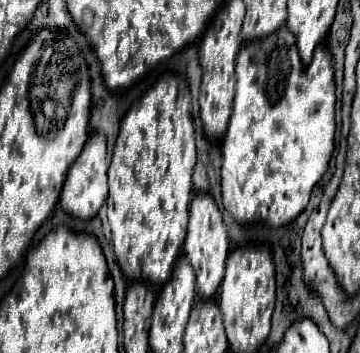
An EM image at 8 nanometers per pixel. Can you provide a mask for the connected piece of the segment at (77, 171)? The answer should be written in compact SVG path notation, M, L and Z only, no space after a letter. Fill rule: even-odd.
M90 134L82 154L76 158L76 162L72 164L70 172L68 172L68 178L66 178L66 184L62 188L62 194L60 194L60 208L70 214L72 218L78 218L78 220L90 220L98 214L100 206L104 204L106 200L106 194L108 194L108 178L106 178L106 172L108 172L108 156L106 156L106 138L102 134Z

